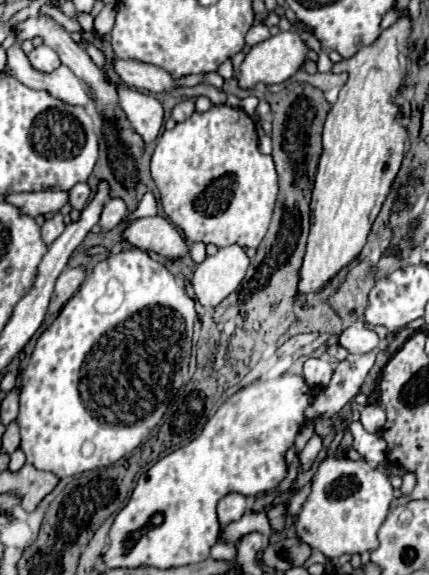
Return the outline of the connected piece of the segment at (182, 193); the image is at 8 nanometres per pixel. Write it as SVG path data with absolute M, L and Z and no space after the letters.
M221 104L221 106L213 106L209 112L205 114L193 114L191 118L179 122L173 130L165 130L163 136L159 138L157 142L157 148L155 148L155 154L151 158L151 176L159 188L159 200L161 200L161 206L167 214L167 218L185 234L185 238L189 242L205 242L205 244L215 244L215 246L231 246L231 244L239 244L241 248L257 248L263 240L263 236L267 234L267 228L269 228L269 222L271 222L271 216L273 216L273 208L275 208L275 200L277 200L277 174L275 174L275 166L273 166L273 158L271 156L265 156L259 152L257 148L257 128L255 128L255 122L247 116L245 110L241 108L231 108L227 104Z

